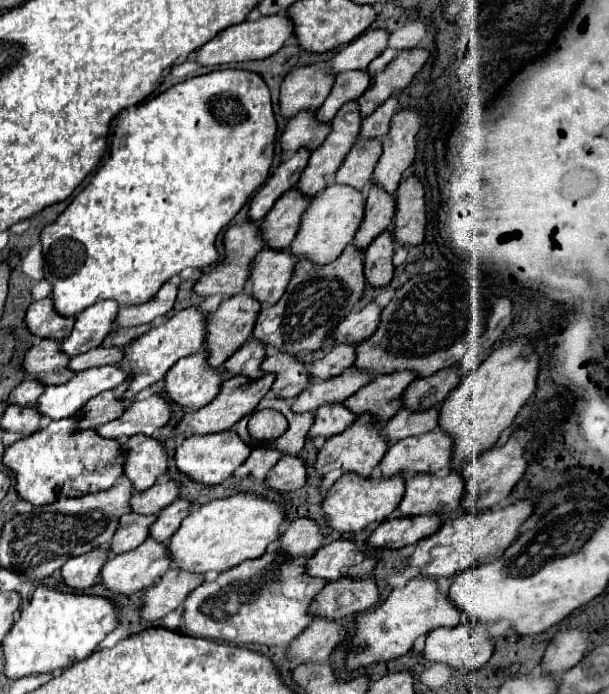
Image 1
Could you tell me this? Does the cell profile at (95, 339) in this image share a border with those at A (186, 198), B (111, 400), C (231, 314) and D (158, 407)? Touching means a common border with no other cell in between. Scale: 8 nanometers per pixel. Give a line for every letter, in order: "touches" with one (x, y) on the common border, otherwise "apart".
A: touches (97, 302)
B: apart
C: apart
D: apart

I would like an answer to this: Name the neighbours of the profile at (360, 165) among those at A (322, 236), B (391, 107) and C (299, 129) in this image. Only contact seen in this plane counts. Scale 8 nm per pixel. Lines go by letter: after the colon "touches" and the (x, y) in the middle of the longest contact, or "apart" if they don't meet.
A: touches (347, 184)
B: touches (370, 137)
C: apart

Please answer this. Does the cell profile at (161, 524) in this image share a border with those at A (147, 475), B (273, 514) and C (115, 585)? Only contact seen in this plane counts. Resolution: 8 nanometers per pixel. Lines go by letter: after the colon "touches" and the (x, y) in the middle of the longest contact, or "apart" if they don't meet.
A: apart
B: touches (180, 525)
C: touches (158, 540)

